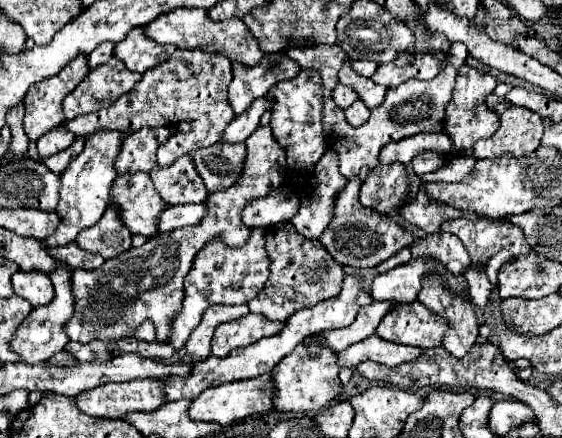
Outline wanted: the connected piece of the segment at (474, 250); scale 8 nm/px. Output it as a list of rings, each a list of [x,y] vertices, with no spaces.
[[[461,217],[455,221],[445,221],[441,231],[453,233],[461,239],[473,265],[485,265],[501,249],[507,249],[515,257],[531,251],[523,231],[505,221],[469,221]]]

